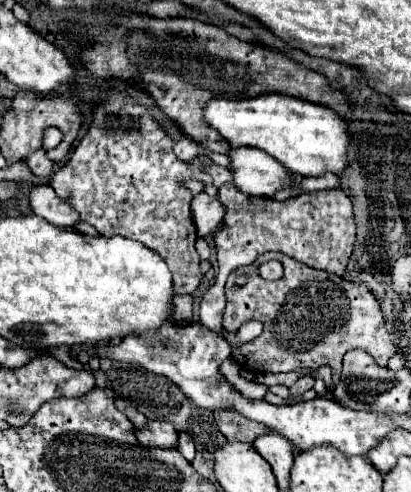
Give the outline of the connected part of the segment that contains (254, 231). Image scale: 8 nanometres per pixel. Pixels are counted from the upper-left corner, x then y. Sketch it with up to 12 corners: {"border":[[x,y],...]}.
{"border":[[230,182],[214,232],[216,282],[200,302],[222,330],[224,280],[278,250],[344,276],[352,202],[340,188],[276,202]]}

